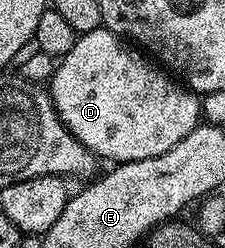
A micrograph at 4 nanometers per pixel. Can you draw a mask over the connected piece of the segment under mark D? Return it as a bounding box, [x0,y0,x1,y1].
[48,26,202,164]

